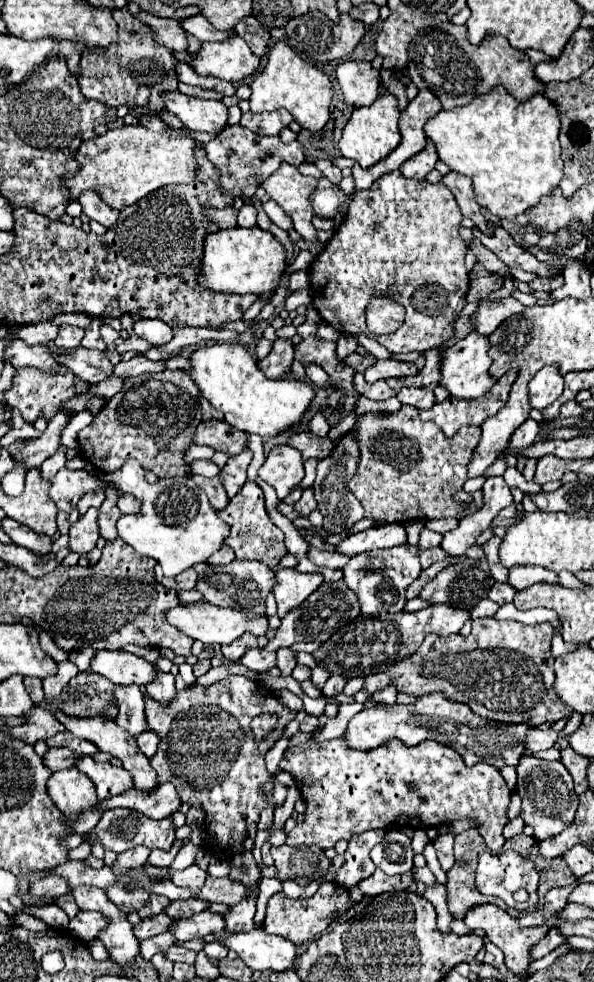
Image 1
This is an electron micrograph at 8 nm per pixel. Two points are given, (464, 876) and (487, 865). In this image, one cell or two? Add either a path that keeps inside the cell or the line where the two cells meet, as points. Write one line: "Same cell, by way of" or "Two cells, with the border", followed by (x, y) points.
Two cells, with the border (488, 850), (481, 851), (481, 854), (477, 857), (477, 870), (475, 873), (477, 889), (482, 894), (501, 898), (509, 907), (519, 911), (526, 911)

